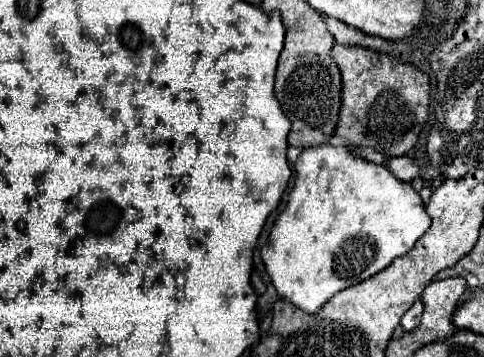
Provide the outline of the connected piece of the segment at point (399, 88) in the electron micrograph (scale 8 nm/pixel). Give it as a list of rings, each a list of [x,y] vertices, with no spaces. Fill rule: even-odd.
[[[335,44],[331,54],[343,78],[343,106],[335,134],[353,146],[369,146],[381,154],[407,154],[429,120],[429,74],[363,46]]]

